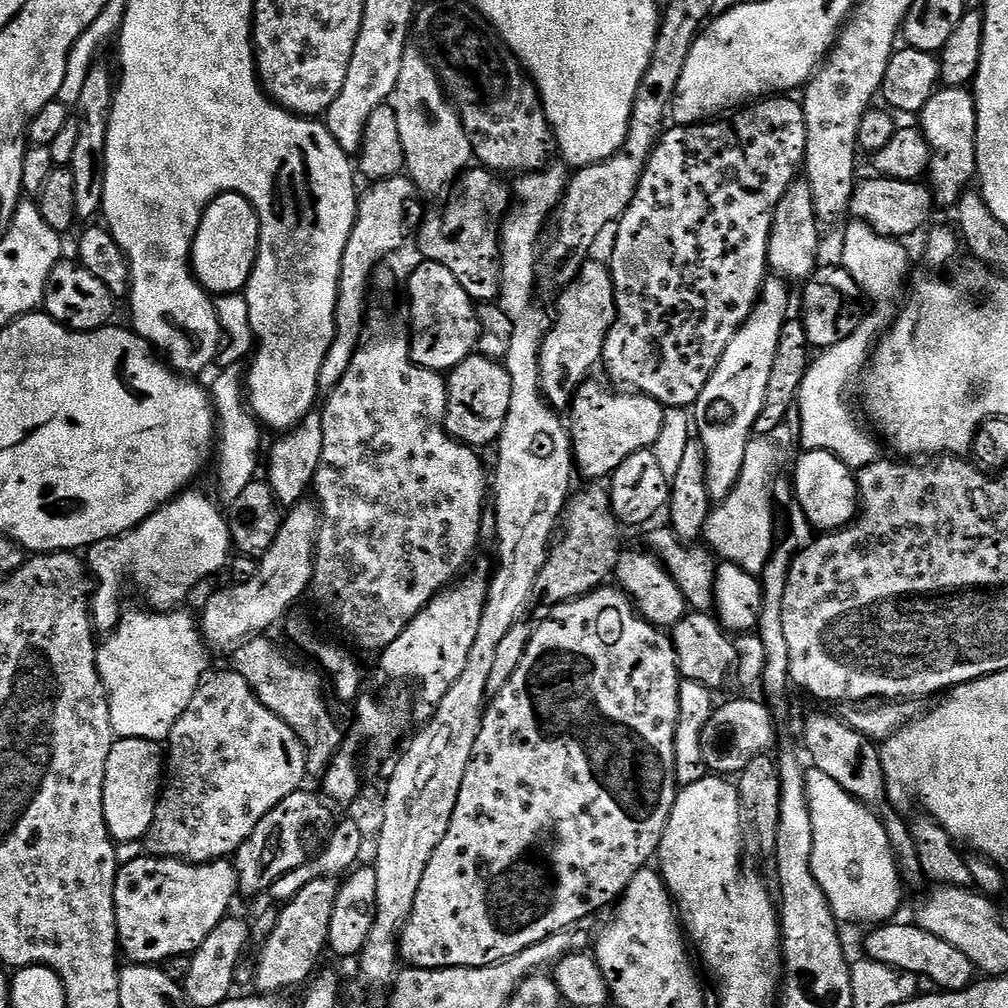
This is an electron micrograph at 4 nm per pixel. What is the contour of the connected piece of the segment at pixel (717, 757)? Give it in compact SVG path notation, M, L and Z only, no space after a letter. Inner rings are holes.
M728 700L721 708L713 707L710 722L702 730L702 754L709 773L738 774L754 758L769 751L768 747L776 740L776 724L772 721L773 709L764 704L756 700Z

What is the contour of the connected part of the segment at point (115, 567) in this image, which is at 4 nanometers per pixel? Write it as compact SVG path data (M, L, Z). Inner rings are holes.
M192 491L181 492L175 500L169 500L124 536L104 541L102 550L87 549L86 563L95 580L91 610L97 633L107 634L120 623L120 599L124 596L127 580L145 588L149 609L172 610L183 605L180 603L191 594L195 584L227 569L233 546L225 513L216 509L215 499L212 501L210 497Z

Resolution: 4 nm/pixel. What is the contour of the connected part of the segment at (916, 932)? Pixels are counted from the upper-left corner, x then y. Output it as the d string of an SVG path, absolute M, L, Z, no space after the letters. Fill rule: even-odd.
M884 922L873 927L876 929L864 940L863 955L867 959L912 972L915 976L934 978L937 989L945 992L960 992L973 983L974 969L962 950L950 946L950 942L942 942L942 938L934 938L934 934L922 930L915 922L896 923Z

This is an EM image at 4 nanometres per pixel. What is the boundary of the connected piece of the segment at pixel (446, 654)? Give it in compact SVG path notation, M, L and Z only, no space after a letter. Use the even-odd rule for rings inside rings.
M477 559L472 567L463 573L451 586L437 594L431 602L425 606L398 634L394 642L390 642L388 648L379 653L380 668L388 680L413 680L420 689L416 696L420 704L427 710L435 710L446 698L446 690L458 682L462 669L466 666L466 658L470 658L470 650L474 647L474 637L478 634L478 625L482 622L482 610L488 601L488 585L490 583L490 567L484 560Z

